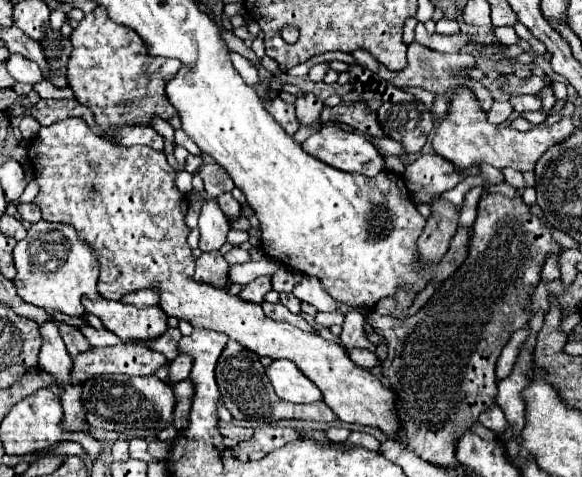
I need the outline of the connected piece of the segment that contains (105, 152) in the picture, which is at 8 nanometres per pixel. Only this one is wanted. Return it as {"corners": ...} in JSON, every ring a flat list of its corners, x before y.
{"corners":[[69,117,49,127,41,127,37,139,29,143,27,153,33,163,37,183,41,185,41,191,33,199,33,205,41,209,45,221,73,225,79,239,85,241,95,251,101,271,97,281,97,291,101,293,103,299,119,301,127,293,155,287,159,291,159,307,167,315,185,319,195,329,211,329,225,333,229,339,241,343,245,349,257,353,259,357,293,361,301,369,301,373,321,389,323,401,333,409,333,413,343,423,377,427,389,439,397,437,401,425,395,413,393,389,383,387,383,383,371,371,357,367,349,359,347,349,343,349,339,343,325,341,321,335,311,335,289,323,273,321,265,317,261,305,245,301,239,295,229,295,227,289,193,281,195,259,191,257,191,247,187,245,187,235,191,229,185,225,189,201,185,201,185,195,175,189,173,183,175,171,169,167,165,153,159,153,143,145,133,145,133,147,113,145,111,141,95,135,89,129,89,125,79,117]]}

